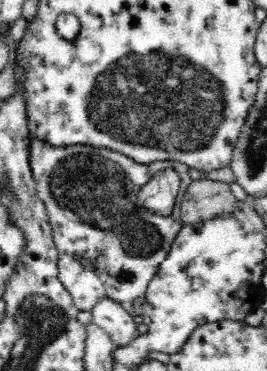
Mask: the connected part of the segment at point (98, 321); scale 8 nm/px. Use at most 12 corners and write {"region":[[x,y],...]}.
{"region":[[111,297],[90,310],[93,323],[115,346],[137,335],[134,317]]}

